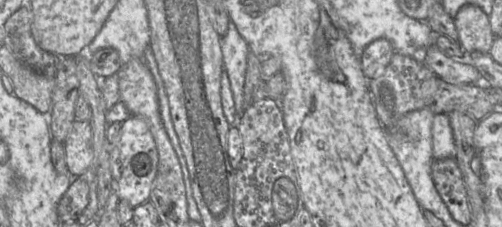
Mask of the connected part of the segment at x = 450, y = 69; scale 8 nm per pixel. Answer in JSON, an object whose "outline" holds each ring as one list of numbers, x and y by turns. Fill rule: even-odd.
{"outline":[[435,43,427,50,424,64,448,83,481,85,482,76,473,64,458,62,445,55]]}

